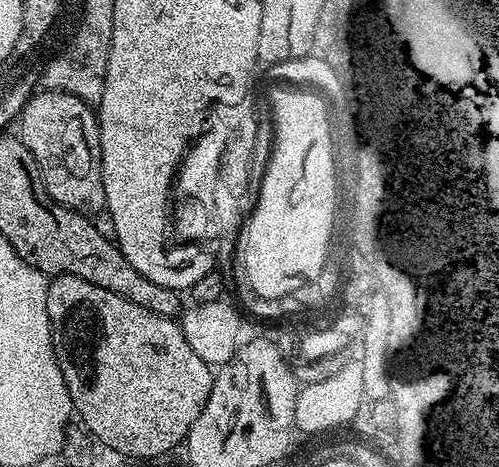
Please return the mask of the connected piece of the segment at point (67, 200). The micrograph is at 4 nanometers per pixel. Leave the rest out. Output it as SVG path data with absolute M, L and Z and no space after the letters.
M43 88L33 93L23 106L17 126L23 129L23 142L33 152L33 160L37 160L39 174L53 201L88 216L106 207L99 120L88 103L72 94Z

